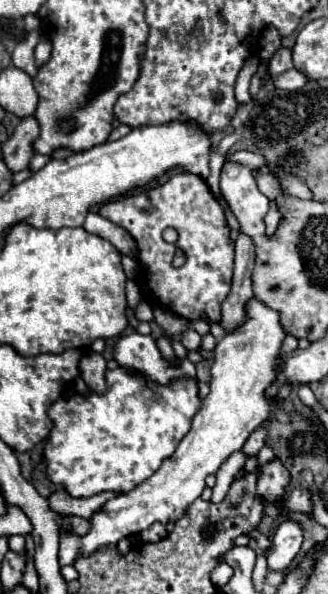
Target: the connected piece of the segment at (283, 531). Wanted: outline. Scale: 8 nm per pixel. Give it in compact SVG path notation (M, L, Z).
M295 520L283 522L271 540L271 548L267 552L267 568L269 570L287 570L291 562L297 558L301 550L303 532Z

